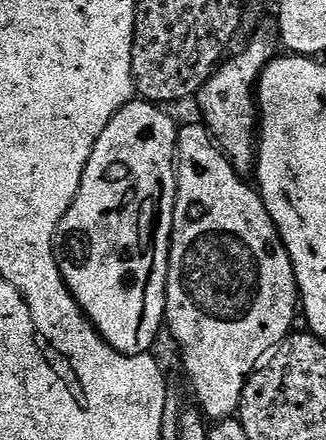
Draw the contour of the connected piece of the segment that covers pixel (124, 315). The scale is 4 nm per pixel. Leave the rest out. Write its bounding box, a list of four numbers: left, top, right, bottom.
[55,98,177,356]

